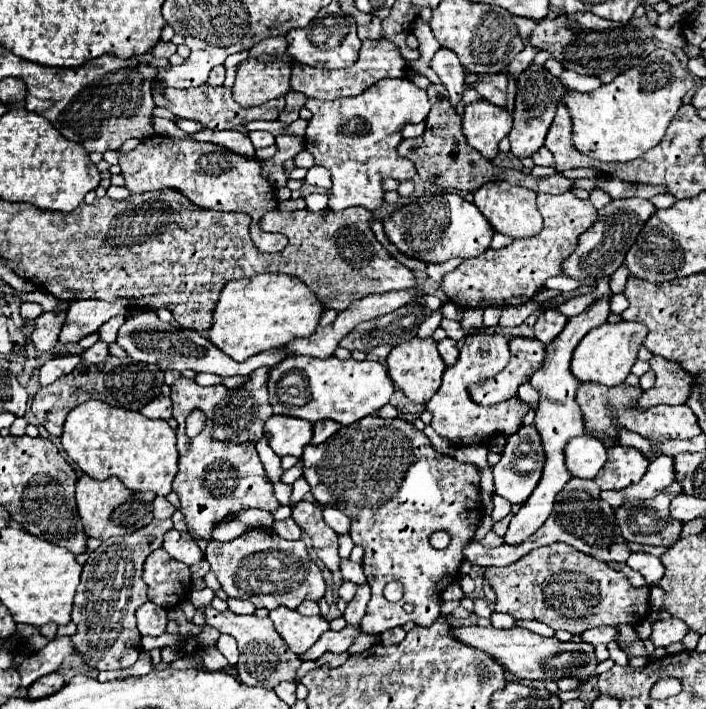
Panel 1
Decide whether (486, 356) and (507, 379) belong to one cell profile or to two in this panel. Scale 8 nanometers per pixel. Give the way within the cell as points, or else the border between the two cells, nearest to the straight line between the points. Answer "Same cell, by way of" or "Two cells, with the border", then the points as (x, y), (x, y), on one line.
Two cells, with the border (510, 340), (510, 359), (507, 366), (496, 375), (493, 375), (493, 377), (485, 379), (485, 381), (480, 383), (472, 384), (468, 388), (471, 398)

